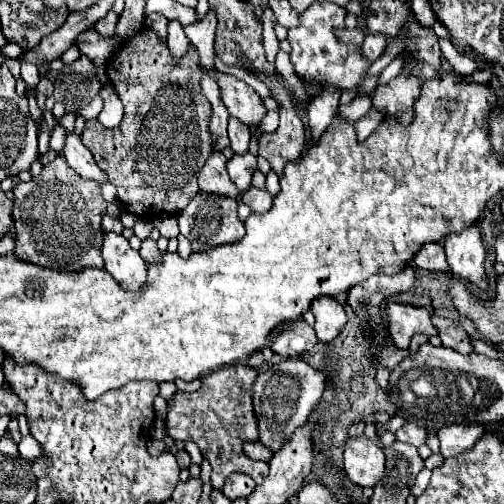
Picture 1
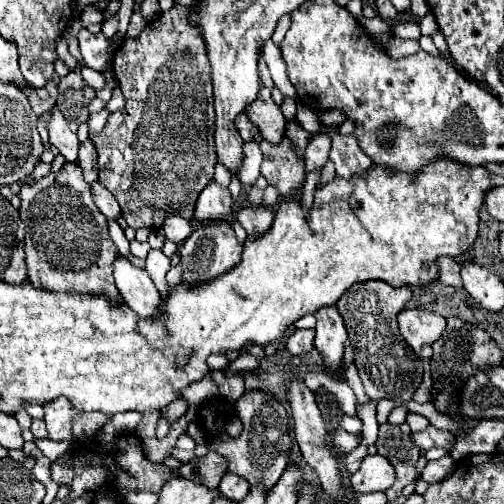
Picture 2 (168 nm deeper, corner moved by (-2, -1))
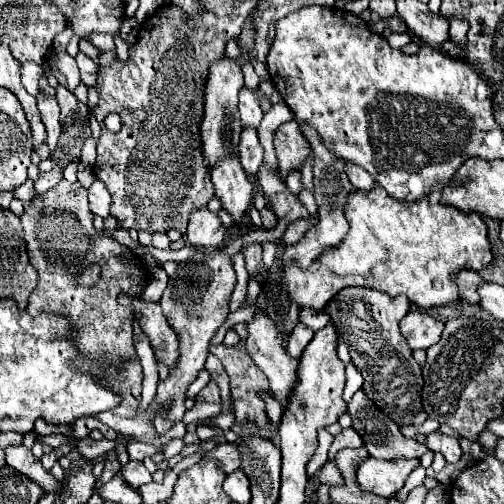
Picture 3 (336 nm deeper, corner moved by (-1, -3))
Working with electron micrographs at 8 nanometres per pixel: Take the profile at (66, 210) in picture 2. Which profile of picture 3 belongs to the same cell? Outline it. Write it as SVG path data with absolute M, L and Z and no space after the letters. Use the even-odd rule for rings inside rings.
M61 180L53 190L49 190L47 194L37 196L31 202L25 202L25 214L21 216L21 224L25 230L25 242L27 242L27 252L29 252L29 260L35 266L35 270L39 272L39 284L33 290L31 298L29 298L29 306L27 306L27 314L33 318L41 312L47 314L59 314L59 316L71 316L71 336L69 340L73 342L73 346L79 350L79 356L73 360L73 366L81 372L89 372L95 378L101 378L101 384L107 386L109 390L117 392L121 396L121 416L123 418L131 418L141 402L141 380L143 380L143 370L141 364L137 360L137 354L133 350L133 308L131 306L123 306L117 302L119 294L127 294L127 296L139 296L149 282L149 272L143 264L143 260L139 256L133 256L133 252L121 244L117 244L111 238L101 236L95 226L93 226L93 212L89 212L89 202L87 202L87 190L77 182L71 184L67 180ZM87 264L101 264L101 278L97 280L95 286L87 288L83 284L79 284L79 276L81 270Z

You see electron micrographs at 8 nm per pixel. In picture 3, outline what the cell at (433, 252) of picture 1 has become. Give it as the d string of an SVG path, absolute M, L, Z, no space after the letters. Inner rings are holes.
M463 270L463 272L457 276L457 284L459 284L459 292L463 292L463 300L467 300L467 302L471 302L471 304L479 304L477 288L479 288L483 282L485 282L485 280L483 280L477 272Z

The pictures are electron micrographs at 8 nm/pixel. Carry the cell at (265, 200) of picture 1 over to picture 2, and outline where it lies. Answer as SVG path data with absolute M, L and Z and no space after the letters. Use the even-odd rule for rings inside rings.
M264 204L262 206L244 206L244 208L240 208L236 218L246 228L248 234L258 234L258 232L268 230L268 226L272 224L274 212L272 212L272 208L268 208Z

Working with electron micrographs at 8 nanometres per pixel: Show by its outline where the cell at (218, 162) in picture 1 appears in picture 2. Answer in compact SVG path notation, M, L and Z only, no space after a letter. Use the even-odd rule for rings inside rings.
M210 182L196 202L194 220L206 222L206 220L224 220L232 212L232 196L230 190L220 186L218 182Z

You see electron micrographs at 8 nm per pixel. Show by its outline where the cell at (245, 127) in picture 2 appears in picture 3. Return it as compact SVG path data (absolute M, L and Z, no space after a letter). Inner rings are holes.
M247 86L241 88L239 92L239 114L241 114L241 124L247 126L259 126L261 118L263 118L263 112L261 112L261 106L259 106L259 100L265 98L265 94L257 88L257 90L251 90Z

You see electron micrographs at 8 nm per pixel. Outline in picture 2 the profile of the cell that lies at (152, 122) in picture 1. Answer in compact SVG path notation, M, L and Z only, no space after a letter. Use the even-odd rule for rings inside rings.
M172 6L170 12L162 12L154 22L146 24L146 28L142 30L142 34L138 38L126 38L124 46L120 46L114 52L114 74L118 80L118 86L126 98L126 106L114 114L110 114L108 124L104 126L102 132L92 134L90 140L98 150L98 166L100 166L100 178L98 182L102 186L106 186L114 198L118 200L120 208L122 208L122 218L128 222L128 226L132 226L134 230L138 228L160 228L160 224L164 222L164 218L176 214L182 216L186 220L192 220L192 210L196 204L196 198L200 194L200 190L204 190L204 186L208 182L212 182L214 178L214 164L216 164L216 150L214 150L214 98L212 98L212 78L210 78L210 62L204 50L204 40L200 38L200 32L194 30L194 26L188 26L188 10L186 6Z

